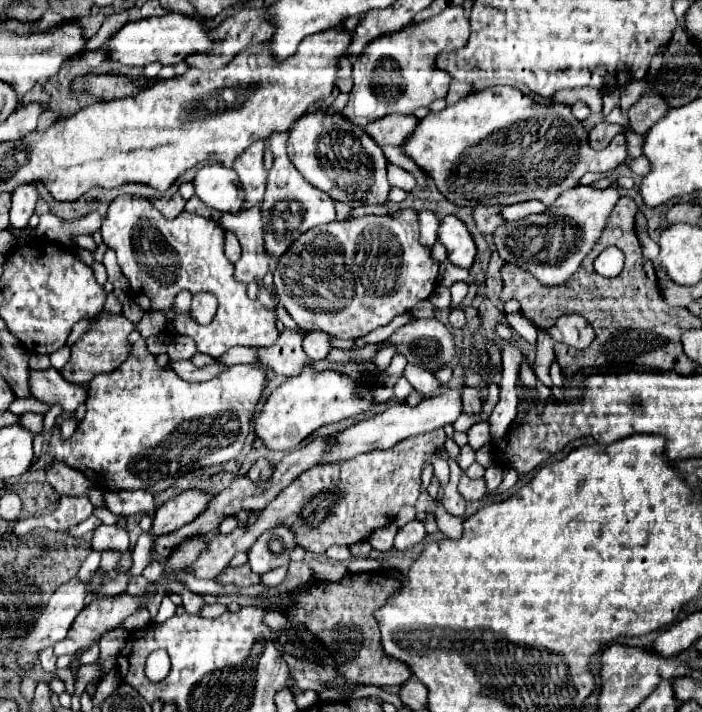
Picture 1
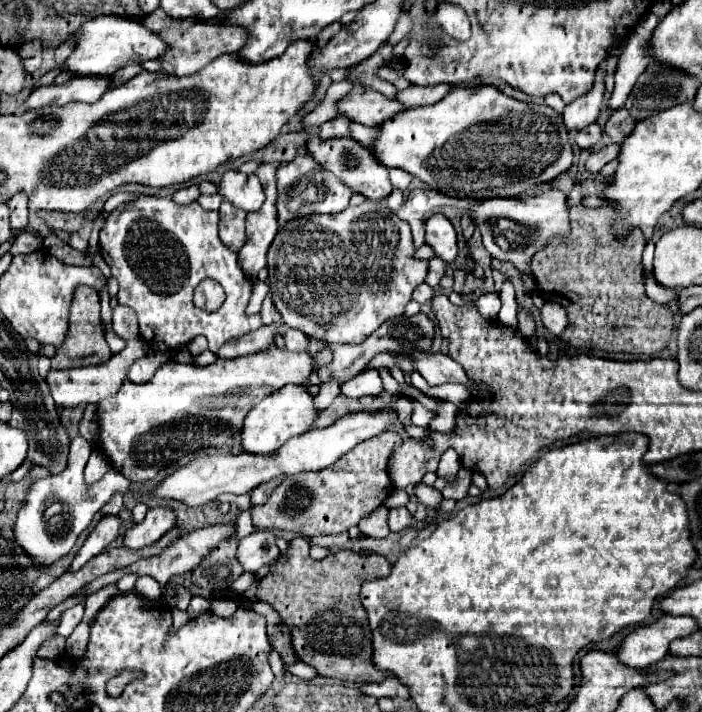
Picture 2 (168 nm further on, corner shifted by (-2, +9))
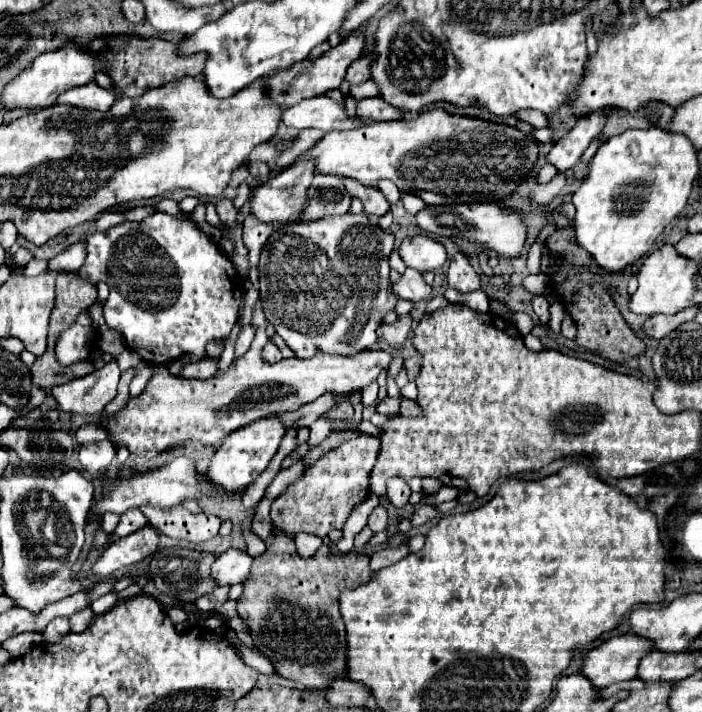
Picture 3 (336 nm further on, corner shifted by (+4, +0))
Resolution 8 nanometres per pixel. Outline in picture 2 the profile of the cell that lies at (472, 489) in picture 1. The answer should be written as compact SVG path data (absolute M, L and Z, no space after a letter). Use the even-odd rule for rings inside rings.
M459 468L459 472L457 472L457 476L455 476L455 480L451 480L449 484L447 484L447 488L445 488L445 492L441 492L445 498L453 498L453 500L461 500L461 498L465 498L467 496L467 492L469 492L469 486L471 486L473 482L471 482L471 470L467 470L467 468Z

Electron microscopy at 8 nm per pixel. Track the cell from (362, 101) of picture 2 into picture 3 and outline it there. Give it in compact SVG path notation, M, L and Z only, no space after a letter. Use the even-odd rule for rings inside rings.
M323 95L323 99L305 99L283 111L281 121L287 127L307 129L317 127L323 131L345 131L361 127L361 119L347 117L345 107Z

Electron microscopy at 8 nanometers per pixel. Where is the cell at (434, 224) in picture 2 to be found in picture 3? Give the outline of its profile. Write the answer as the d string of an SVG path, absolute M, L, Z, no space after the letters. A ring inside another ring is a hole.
M415 235L415 237L403 239L403 243L399 245L397 251L407 267L413 267L421 273L427 269L431 269L431 271L439 269L447 259L445 247L425 235Z

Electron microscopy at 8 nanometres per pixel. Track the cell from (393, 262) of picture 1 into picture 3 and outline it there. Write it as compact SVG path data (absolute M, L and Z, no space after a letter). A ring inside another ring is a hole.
M363 213L287 223L279 227L271 239L267 239L259 259L259 293L263 313L295 357L313 357L319 351L355 355L363 349L371 349L371 345L377 341L375 331L381 325L383 315L397 303L395 295L387 291L391 285L389 253L393 251L393 241L393 235L385 233L377 225L371 225Z

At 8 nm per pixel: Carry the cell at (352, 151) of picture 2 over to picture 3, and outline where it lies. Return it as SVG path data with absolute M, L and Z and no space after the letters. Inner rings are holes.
M343 179L347 191L351 191L353 197L359 197L363 201L365 207L365 215L375 215L381 217L385 213L389 213L389 203L387 199L383 199L383 195L379 195L379 191L375 187L365 187L361 183L355 183L353 179Z

